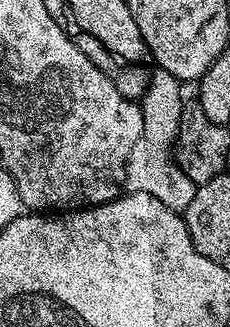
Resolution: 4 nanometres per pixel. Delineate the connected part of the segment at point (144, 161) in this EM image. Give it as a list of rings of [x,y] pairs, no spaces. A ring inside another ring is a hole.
[[[155,68],[151,72],[146,93],[140,98],[144,131],[140,131],[140,139],[136,139],[136,147],[132,147],[132,155],[128,155],[128,163],[126,164],[125,188],[129,192],[152,195],[156,199],[160,199],[160,203],[164,203],[164,207],[175,211],[185,211],[188,203],[192,203],[192,195],[196,188],[194,181],[188,179],[188,175],[184,175],[184,171],[180,171],[180,167],[174,159],[174,142],[178,137],[180,115],[184,108],[182,89],[184,89],[183,82],[177,81],[168,71]]]

